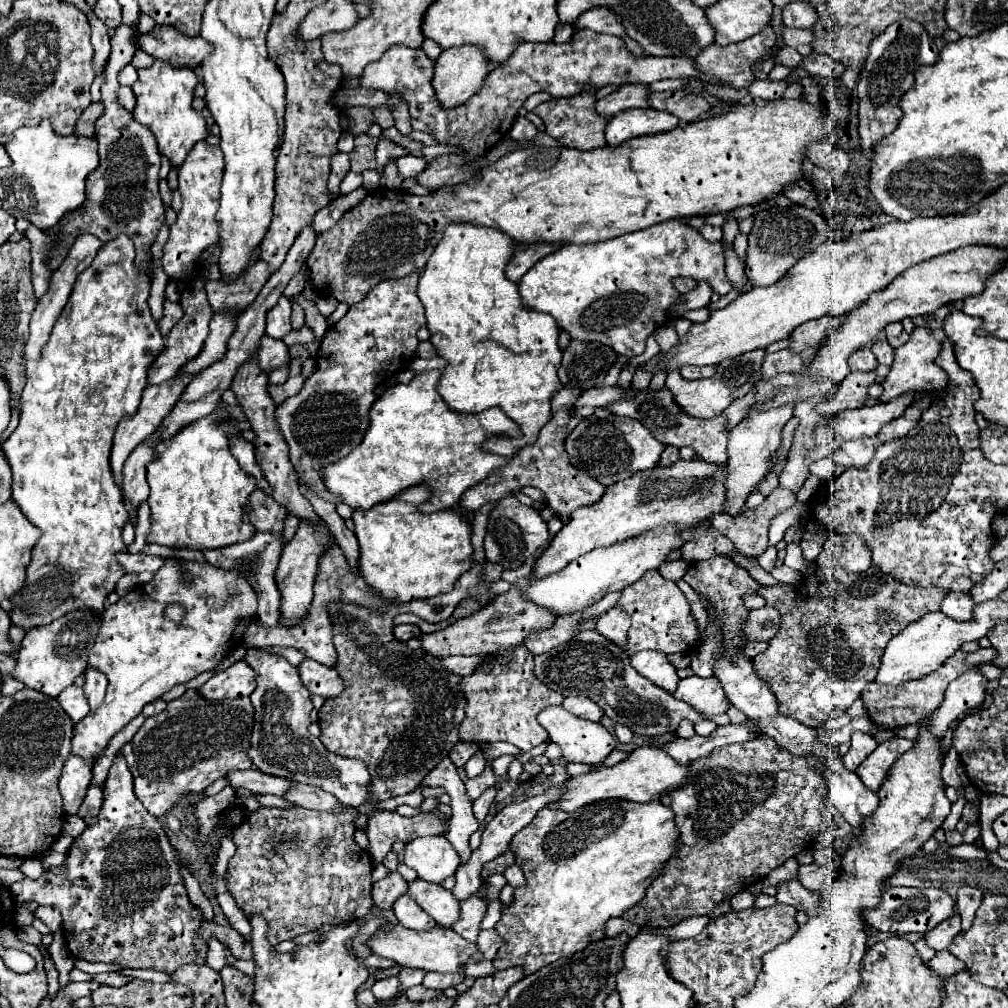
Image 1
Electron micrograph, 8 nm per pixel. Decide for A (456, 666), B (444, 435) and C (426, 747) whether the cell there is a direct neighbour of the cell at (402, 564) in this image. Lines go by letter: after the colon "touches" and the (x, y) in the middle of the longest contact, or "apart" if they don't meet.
A: apart
B: touches (403, 491)
C: touches (438, 594)

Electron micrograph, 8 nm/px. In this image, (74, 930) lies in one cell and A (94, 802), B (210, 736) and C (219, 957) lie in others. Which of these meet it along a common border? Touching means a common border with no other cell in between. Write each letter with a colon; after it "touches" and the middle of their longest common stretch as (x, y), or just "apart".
A: touches (103, 799)
B: touches (139, 799)
C: touches (206, 952)

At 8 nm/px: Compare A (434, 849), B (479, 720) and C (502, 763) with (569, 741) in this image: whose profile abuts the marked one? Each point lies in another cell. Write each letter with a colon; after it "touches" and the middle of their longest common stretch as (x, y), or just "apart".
A: apart
B: touches (539, 723)
C: apart

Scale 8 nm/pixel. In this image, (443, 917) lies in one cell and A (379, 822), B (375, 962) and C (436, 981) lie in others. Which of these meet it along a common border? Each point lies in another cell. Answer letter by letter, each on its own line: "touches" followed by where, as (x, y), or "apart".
A: apart
B: apart
C: apart

